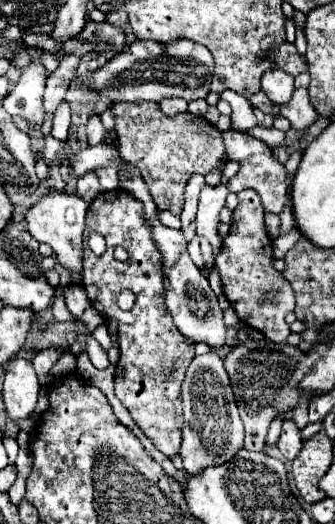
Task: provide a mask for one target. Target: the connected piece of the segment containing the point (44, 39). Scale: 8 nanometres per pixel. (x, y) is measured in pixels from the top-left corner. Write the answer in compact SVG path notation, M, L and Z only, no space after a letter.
M88 21L84 25L84 29L80 31L80 37L76 39L66 39L62 43L58 43L52 35L48 33L34 33L34 37L30 39L32 45L44 47L52 53L60 53L64 51L64 55L86 55L90 51L104 55L106 59L112 59L114 55L120 53L122 45L124 45L124 31L116 25L110 25L106 21L96 23L96 21Z

